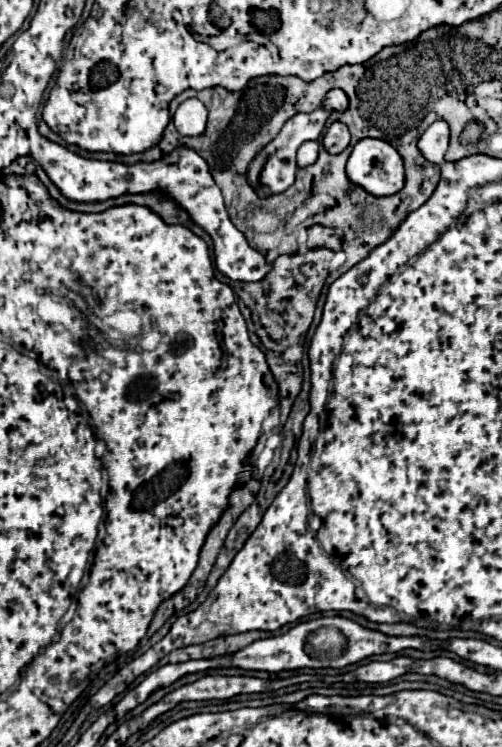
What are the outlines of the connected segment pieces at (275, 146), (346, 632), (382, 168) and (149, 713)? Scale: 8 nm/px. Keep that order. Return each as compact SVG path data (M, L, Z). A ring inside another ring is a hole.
M332 88L324 102L320 104L318 110L314 112L308 112L308 114L296 114L294 118L290 118L284 128L280 130L280 134L258 154L258 158L250 164L252 168L252 176L258 176L258 192L262 196L272 196L272 194L278 194L278 192L284 192L292 182L294 182L294 176L296 176L296 150L306 142L306 140L318 140L328 116L332 112L344 112L348 108L348 96L344 90L340 88Z
M334 616L334 618L316 618L308 622L300 622L294 628L290 628L286 634L270 636L264 640L258 640L250 644L246 650L240 650L236 654L228 654L222 658L210 658L210 660L190 660L180 664L166 664L154 672L150 672L140 684L146 684L146 699L158 688L166 688L174 684L178 678L194 672L204 672L210 668L246 668L246 670L264 670L264 672L280 672L280 670L298 670L298 668L346 668L350 664L356 664L368 656L374 654L386 654L386 652L400 652L404 648L422 648L420 636L388 636L378 630L368 630L348 618Z
M360 140L348 162L346 176L352 184L372 196L390 196L404 186L404 166L400 154L384 140Z
M204 676L192 684L180 686L174 692L166 694L160 702L152 704L142 712L142 720L146 724L154 722L160 714L172 710L176 704L186 700L228 700L236 694L252 694L272 690L266 686L268 680L252 678L252 676Z

